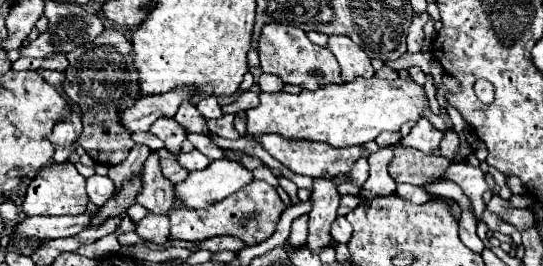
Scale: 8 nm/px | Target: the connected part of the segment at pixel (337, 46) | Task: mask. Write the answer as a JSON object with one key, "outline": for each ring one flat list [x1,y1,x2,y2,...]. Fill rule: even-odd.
{"outline":[[330,35,328,49,334,53,342,67,342,81,354,81,356,77,374,77,374,69,370,65,370,57,356,45,352,39,344,35]]}

